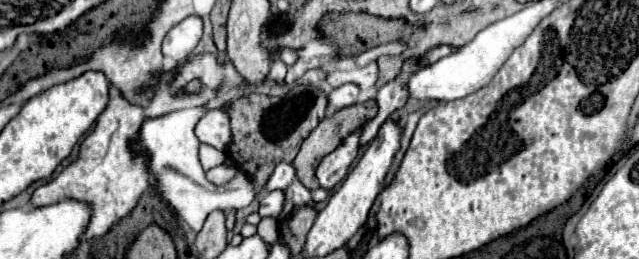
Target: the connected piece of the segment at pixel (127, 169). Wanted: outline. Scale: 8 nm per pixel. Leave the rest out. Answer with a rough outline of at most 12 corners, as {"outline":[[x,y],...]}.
{"outline":[[110,103],[78,157],[30,205],[92,207],[82,241],[100,239],[148,187],[134,155],[142,107]]}

